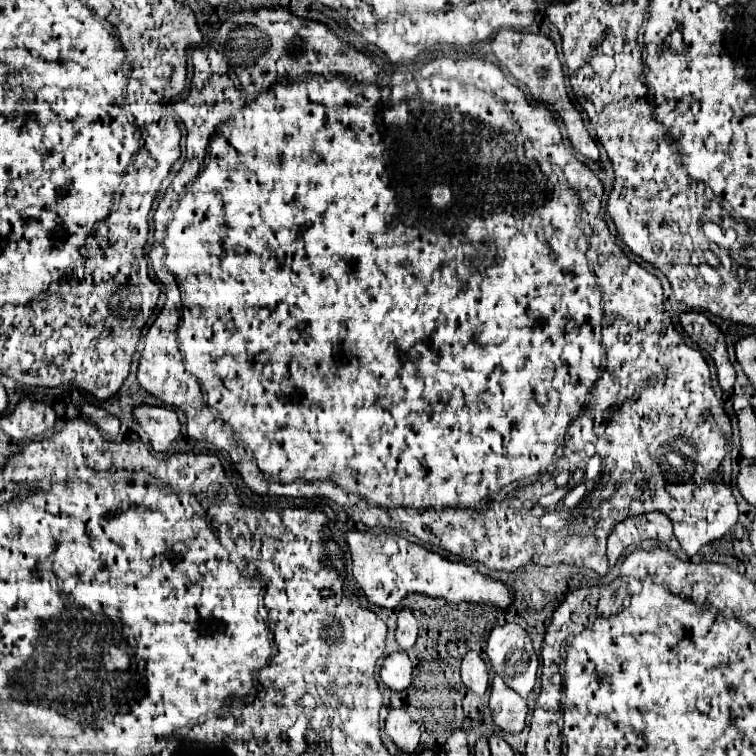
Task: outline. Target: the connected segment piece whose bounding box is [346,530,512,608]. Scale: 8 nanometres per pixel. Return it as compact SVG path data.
M350 530L346 532L346 544L352 560L352 594L364 598L368 604L382 608L396 608L408 592L422 592L428 596L442 596L452 602L492 602L500 608L506 608L512 602L512 590L502 582L492 580L478 572L476 566L462 562L452 562L446 556L428 550L420 544L414 544L396 534L370 534Z

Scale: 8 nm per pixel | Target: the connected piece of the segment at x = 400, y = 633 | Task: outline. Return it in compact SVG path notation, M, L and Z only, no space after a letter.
M402 608L398 614L398 628L396 628L396 642L402 650L408 650L414 646L418 636L418 620L412 612L412 608Z

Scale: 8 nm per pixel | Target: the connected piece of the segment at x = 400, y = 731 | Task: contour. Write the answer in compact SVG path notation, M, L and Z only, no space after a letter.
M392 708L386 719L388 736L406 752L414 752L420 744L422 726L410 718L410 714L401 708Z

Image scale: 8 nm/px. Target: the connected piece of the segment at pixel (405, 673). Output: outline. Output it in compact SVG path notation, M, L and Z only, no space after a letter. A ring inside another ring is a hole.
M392 652L384 658L384 664L380 668L380 676L384 684L396 692L402 692L410 686L412 680L412 662L406 652Z

